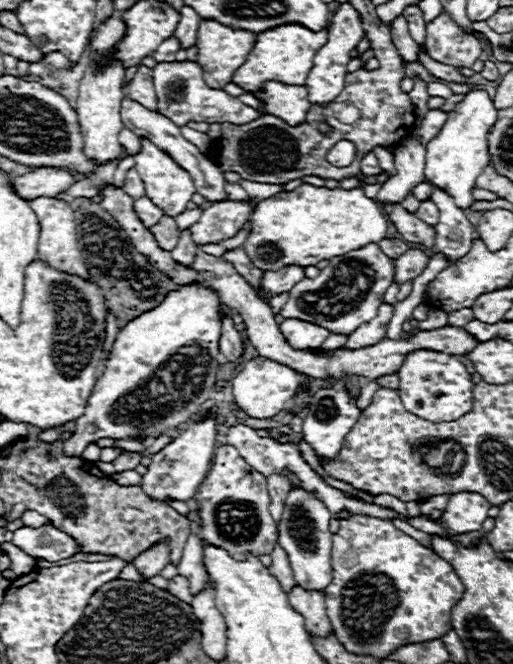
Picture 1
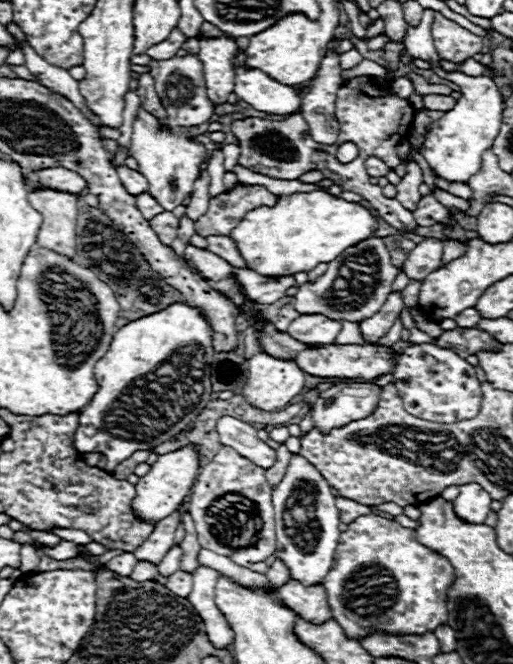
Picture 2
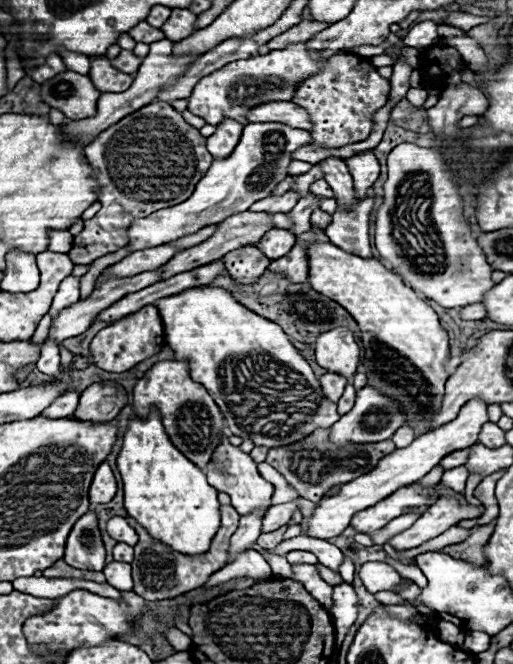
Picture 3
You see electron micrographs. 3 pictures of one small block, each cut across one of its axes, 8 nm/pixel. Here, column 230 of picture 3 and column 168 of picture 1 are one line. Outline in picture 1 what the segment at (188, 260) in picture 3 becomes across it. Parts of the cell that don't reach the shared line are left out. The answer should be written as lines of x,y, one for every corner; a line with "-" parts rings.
166,214
160,218
158,224
154,224
150,228
150,232
154,234
154,238
158,240
158,246
162,246
162,250
174,250
174,246
178,244
178,238
180,238
176,220

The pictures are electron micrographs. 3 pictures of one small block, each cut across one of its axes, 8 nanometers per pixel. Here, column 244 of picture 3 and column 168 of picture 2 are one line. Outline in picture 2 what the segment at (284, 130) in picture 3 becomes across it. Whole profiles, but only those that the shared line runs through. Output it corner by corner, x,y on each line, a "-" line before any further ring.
138,108
134,116
134,132
130,140
130,156
138,160
138,170
148,180
148,192
158,200
164,210
174,210
192,192
192,184
198,176
200,164
206,158
206,148
196,138
182,134
178,128
170,128
154,118
150,112

